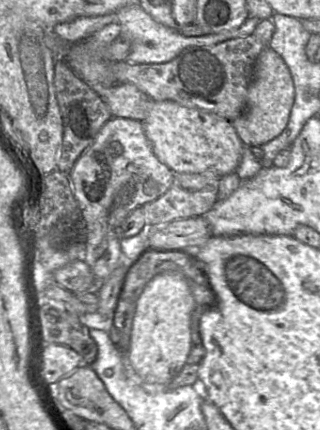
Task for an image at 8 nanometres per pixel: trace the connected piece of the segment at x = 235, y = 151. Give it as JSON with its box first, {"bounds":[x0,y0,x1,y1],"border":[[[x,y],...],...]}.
{"bounds":[143,100,243,177],"border":[[[170,100],[150,101],[150,109],[143,125],[153,152],[174,173],[212,172],[223,177],[236,172],[242,156],[243,142],[232,122],[227,119]]]}

